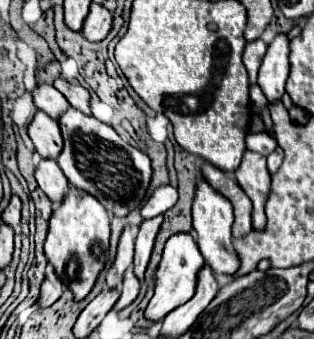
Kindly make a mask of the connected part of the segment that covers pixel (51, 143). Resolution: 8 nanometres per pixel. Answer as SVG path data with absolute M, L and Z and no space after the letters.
M36 111L32 123L28 125L28 135L34 143L34 149L40 153L44 159L56 159L62 151L62 135L58 121L54 121L50 115L44 111Z

